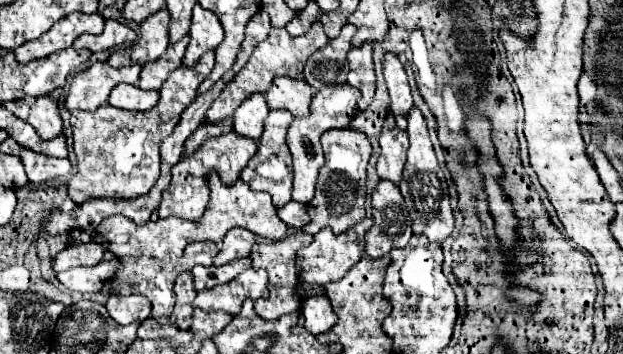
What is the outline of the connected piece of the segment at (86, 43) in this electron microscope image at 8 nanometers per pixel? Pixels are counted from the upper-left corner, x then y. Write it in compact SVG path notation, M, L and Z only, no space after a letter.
M107 19L105 21L105 31L101 35L81 35L73 41L75 49L91 49L91 51L103 51L103 49L111 49L115 45L123 45L123 43L133 43L137 39L137 33L127 27L125 23L119 23L117 19Z

